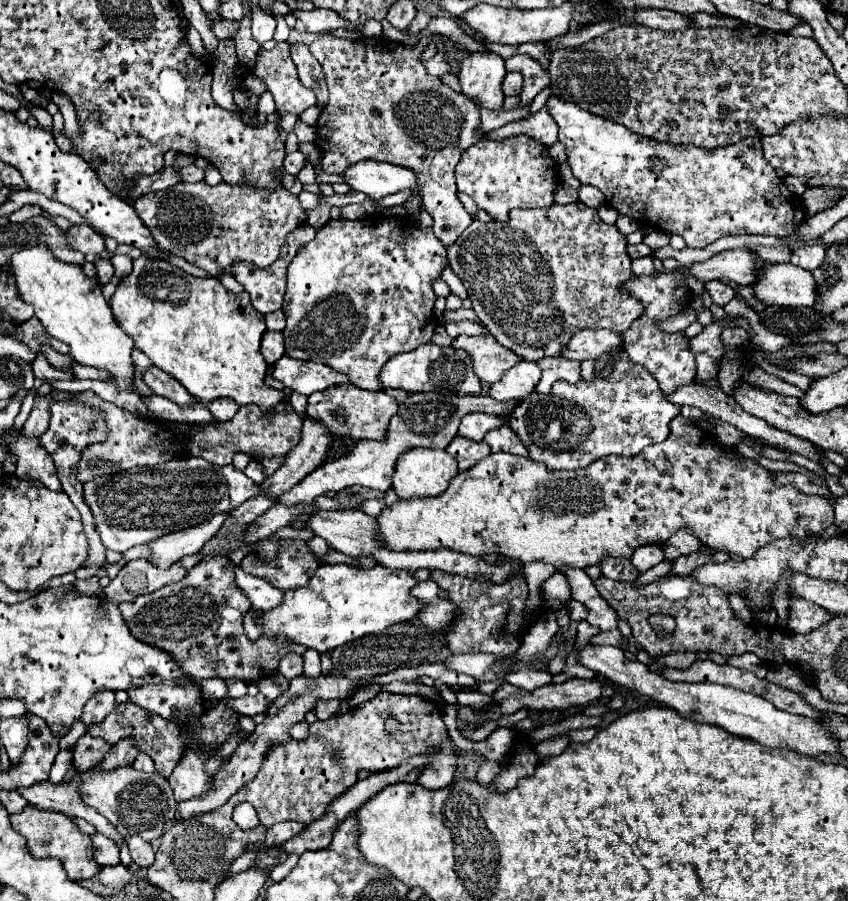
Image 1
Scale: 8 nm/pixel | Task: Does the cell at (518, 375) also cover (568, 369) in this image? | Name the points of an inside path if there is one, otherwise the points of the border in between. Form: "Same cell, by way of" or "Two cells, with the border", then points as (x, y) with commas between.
Two cells, with the border (535, 391), (535, 388), (537, 387), (537, 384), (539, 383), (539, 380), (542, 376), (542, 370), (541, 368), (539, 368), (537, 362)

